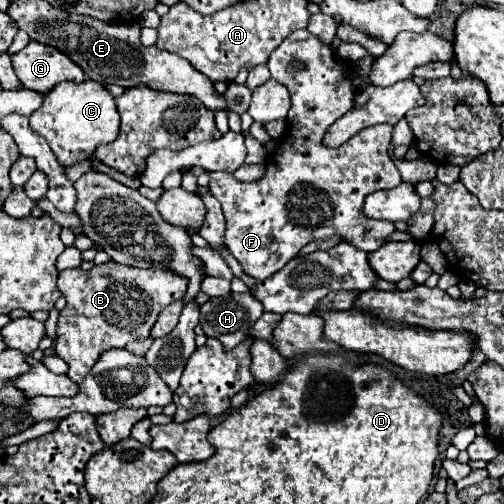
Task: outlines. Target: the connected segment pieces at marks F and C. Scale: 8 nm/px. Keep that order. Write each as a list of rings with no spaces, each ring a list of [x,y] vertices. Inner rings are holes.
[[[307,30],[291,32],[269,56],[271,78],[291,92],[289,140],[279,140],[281,148],[267,156],[265,174],[255,182],[239,182],[229,172],[209,174],[209,190],[221,202],[227,220],[225,244],[243,272],[255,280],[279,272],[311,240],[341,236],[355,248],[373,252],[395,232],[391,222],[371,220],[361,214],[367,194],[401,184],[401,174],[389,156],[393,126],[367,127],[341,148],[321,144],[327,128],[355,106],[355,72],[338,67],[336,61],[331,44],[321,42]],[[293,62],[299,62],[299,68]]]
[[[85,80],[81,84],[57,84],[49,94],[45,94],[41,108],[35,110],[29,120],[31,128],[49,142],[57,160],[61,160],[61,166],[83,162],[95,152],[97,146],[113,142],[119,134],[119,112],[115,100],[103,84],[93,80]]]

